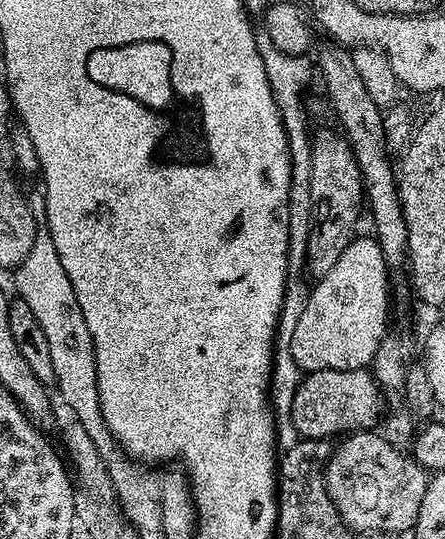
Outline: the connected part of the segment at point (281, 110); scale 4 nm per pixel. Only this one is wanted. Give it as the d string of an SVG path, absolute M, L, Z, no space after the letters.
M272 47L260 48L260 58L263 60L264 70L267 72L267 79L270 89L272 89L273 98L276 101L277 112L281 117L284 125L285 137L288 139L289 162L291 165L291 181L288 185L288 235L289 235L289 257L288 257L288 275L285 278L284 302L281 305L281 314L277 319L277 328L274 336L274 350L272 359L272 371L269 373L269 387L267 395L270 399L270 408L273 411L275 439L278 446L283 449L290 449L294 443L300 440L298 432L295 431L294 420L291 419L291 406L294 402L295 391L301 382L303 371L295 363L294 355L291 353L291 336L294 335L294 329L299 318L306 307L309 298L309 285L306 284L305 276L305 259L307 249L307 235L312 229L313 220L311 219L311 151L313 150L311 131L307 129L307 113L303 107L303 91L313 75L312 64L306 60L307 57L302 54L291 54Z

